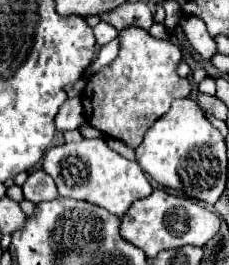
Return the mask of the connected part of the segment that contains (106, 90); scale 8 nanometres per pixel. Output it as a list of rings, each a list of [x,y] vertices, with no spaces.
[[[135,27],[121,31],[119,41],[121,41],[119,55],[115,57],[113,63],[109,63],[107,67],[103,67],[101,71],[93,73],[87,79],[87,85],[81,93],[81,101],[85,107],[85,119],[91,127],[103,131],[105,135],[109,135],[113,139],[119,139],[119,141],[131,145],[135,149],[143,141],[143,135],[147,133],[147,129],[159,119],[159,115],[165,115],[169,111],[171,101],[189,97],[193,89],[191,89],[191,83],[187,79],[181,79],[175,71],[181,61],[181,49],[177,45],[173,45],[171,41],[153,39],[147,31],[139,31]]]

